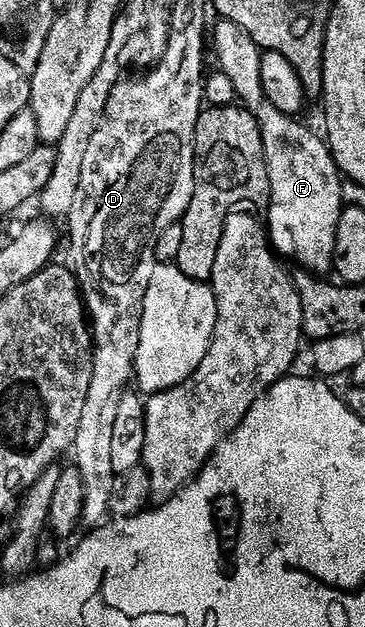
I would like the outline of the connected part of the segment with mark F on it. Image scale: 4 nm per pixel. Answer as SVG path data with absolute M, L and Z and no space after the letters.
M219 21L219 24L214 24L213 27L213 43L215 39L215 55L219 58L219 63L217 63L218 70L225 73L225 77L229 77L229 82L233 85L235 90L235 98L246 110L251 112L251 116L259 122L259 132L261 133L261 141L263 142L263 156L267 162L267 172L269 173L269 185L271 186L271 194L269 196L269 204L271 203L271 208L267 211L267 219L265 218L265 227L269 232L269 243L272 248L284 260L296 259L301 266L304 267L304 272L314 273L316 276L323 277L326 276L326 271L330 272L335 266L335 246L337 245L337 221L341 221L341 213L345 206L343 202L343 185L345 182L344 176L341 174L338 165L335 164L335 158L331 155L331 149L327 146L326 142L322 138L319 139L306 127L305 124L299 123L298 118L281 113L281 109L277 109L269 101L269 97L265 97L265 89L261 85L261 61L263 60L263 51L259 46L253 41L253 37L249 37L249 33L245 33L245 29L241 29L241 25L230 21Z

